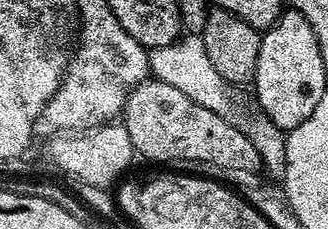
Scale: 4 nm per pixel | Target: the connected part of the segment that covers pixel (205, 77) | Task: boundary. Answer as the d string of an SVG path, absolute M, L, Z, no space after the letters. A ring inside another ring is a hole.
M183 34L172 45L160 45L149 52L150 75L155 79L164 81L164 85L172 85L172 89L180 89L188 101L196 101L196 105L204 105L204 109L212 109L224 121L242 125L248 132L250 140L256 145L256 149L262 155L262 167L265 174L271 180L281 181L286 168L286 136L272 121L265 117L257 117L247 124L244 122L246 115L242 112L242 107L238 104L238 99L234 96L235 88L216 73L216 68L212 65L212 60L208 58L208 53L204 50L204 41L201 34Z

